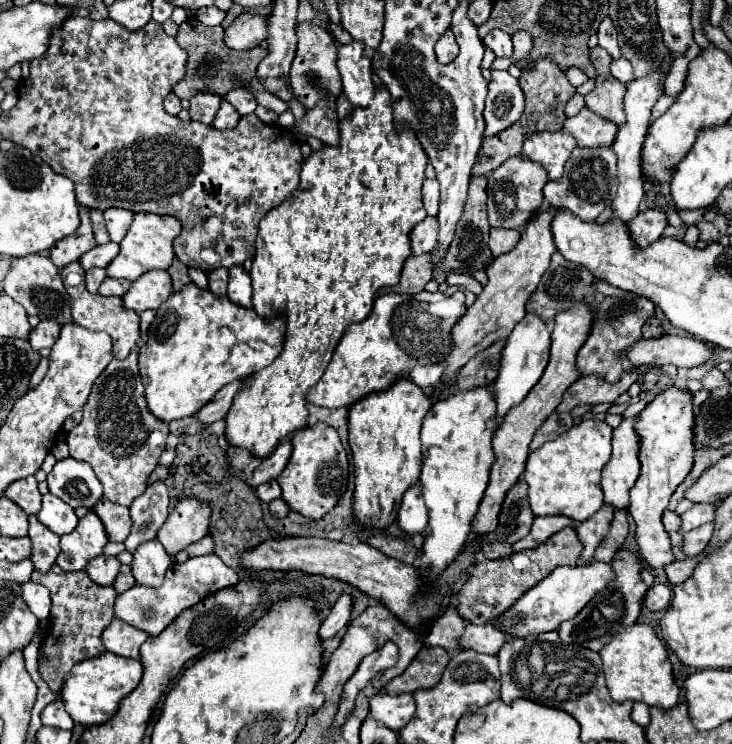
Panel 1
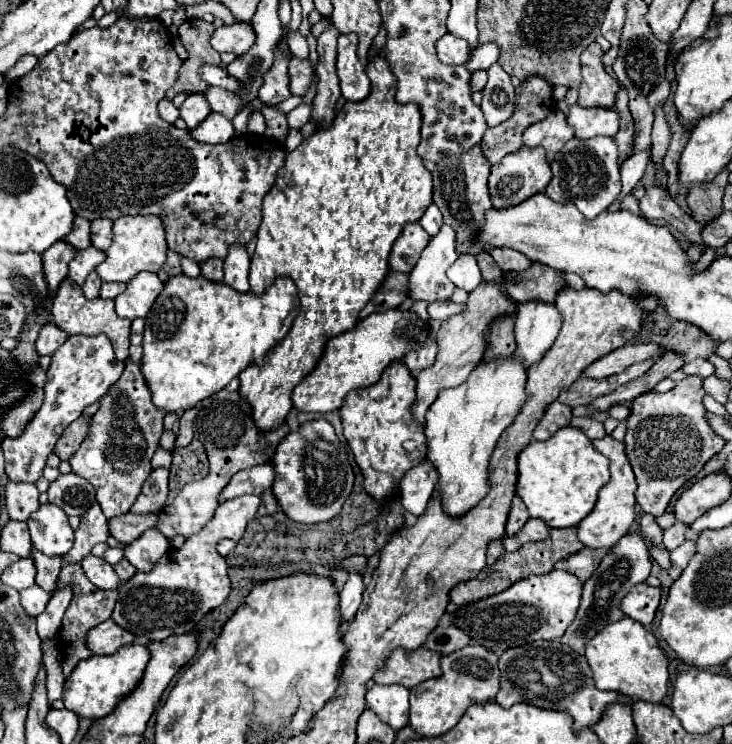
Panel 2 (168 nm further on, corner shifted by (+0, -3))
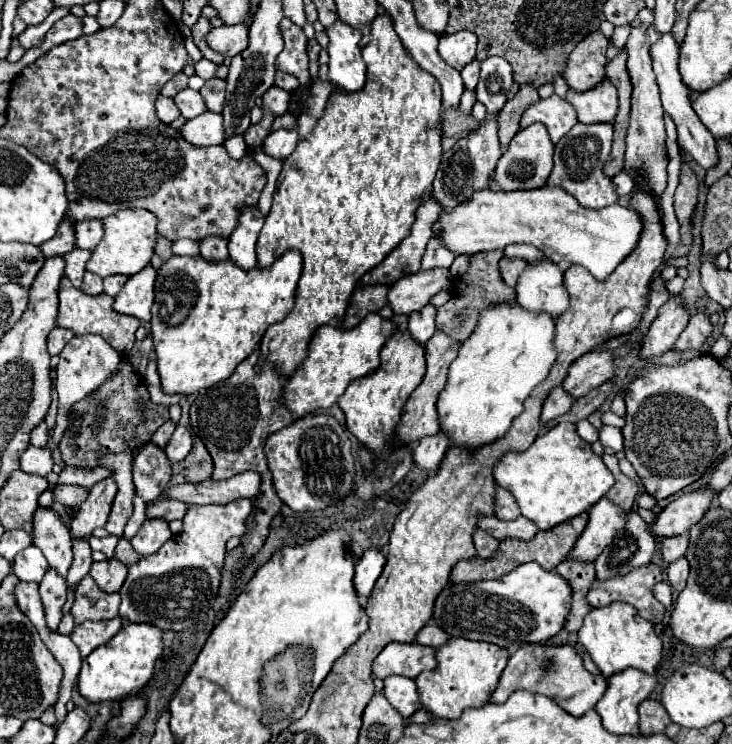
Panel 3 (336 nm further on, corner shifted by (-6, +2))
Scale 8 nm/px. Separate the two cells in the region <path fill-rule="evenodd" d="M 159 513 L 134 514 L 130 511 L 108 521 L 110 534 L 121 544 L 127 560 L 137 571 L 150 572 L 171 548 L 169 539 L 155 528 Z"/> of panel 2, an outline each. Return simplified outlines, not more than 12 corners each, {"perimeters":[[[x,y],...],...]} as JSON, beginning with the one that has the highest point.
{"perimeters":[[[130,511],[108,521],[110,534],[130,544],[155,528],[159,513]],[[158,528],[124,546],[137,571],[150,572],[169,548]]]}

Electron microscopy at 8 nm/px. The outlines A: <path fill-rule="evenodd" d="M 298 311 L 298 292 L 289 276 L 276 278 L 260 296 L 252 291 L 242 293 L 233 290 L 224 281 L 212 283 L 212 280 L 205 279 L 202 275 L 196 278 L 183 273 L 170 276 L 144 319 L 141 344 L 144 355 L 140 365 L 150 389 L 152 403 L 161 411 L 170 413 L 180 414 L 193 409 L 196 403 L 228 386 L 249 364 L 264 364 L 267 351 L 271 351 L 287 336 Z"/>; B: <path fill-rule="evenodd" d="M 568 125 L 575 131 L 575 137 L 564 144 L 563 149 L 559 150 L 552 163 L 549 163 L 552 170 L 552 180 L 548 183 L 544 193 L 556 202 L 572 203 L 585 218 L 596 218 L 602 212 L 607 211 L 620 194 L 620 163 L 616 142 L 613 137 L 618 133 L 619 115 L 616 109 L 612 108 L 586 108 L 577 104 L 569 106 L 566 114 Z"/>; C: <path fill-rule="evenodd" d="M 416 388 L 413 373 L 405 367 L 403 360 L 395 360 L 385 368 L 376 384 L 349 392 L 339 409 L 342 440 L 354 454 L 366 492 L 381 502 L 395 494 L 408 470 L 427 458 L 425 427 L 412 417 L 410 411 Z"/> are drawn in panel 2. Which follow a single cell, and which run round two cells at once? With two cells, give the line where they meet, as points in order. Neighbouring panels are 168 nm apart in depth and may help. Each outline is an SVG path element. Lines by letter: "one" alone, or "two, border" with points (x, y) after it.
A: one
B: two, border (574, 137), (581, 139), (597, 135), (612, 137)
C: one

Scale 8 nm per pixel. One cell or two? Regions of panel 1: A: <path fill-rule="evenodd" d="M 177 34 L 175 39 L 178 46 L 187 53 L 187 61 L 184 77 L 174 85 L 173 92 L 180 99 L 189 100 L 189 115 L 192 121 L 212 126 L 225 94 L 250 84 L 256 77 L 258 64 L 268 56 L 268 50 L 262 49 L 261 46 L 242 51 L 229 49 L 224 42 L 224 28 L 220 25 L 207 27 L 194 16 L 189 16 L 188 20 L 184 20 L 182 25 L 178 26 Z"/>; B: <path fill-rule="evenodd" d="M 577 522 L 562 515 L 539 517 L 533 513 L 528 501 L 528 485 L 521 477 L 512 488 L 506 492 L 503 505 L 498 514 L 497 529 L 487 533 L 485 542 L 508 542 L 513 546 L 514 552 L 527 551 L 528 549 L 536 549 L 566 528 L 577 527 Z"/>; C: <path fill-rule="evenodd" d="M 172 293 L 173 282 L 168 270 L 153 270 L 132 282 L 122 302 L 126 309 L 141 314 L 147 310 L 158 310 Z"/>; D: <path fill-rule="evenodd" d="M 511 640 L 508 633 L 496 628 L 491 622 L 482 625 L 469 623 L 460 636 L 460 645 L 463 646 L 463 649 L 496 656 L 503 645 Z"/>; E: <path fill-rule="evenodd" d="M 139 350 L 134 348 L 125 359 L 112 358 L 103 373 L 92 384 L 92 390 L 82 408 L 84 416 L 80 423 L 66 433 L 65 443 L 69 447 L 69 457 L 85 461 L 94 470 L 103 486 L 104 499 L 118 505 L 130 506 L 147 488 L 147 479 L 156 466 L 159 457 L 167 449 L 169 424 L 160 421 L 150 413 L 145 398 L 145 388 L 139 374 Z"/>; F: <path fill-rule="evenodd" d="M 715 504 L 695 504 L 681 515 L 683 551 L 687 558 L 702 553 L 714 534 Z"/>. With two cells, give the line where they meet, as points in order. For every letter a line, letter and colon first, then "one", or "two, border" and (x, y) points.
A: two, border (222, 98), (213, 92), (198, 92), (188, 99)
B: two, border (537, 516), (531, 523), (527, 535), (520, 538), (513, 546)
C: one
D: one
E: one
F: two, border (713, 522), (701, 524), (683, 533)

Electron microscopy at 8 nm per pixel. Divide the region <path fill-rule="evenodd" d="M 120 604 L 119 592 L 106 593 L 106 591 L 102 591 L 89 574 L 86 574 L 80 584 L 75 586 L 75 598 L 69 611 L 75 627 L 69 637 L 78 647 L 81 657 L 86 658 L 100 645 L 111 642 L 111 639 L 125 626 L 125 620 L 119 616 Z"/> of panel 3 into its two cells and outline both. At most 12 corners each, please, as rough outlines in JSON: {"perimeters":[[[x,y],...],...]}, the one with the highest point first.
{"perimeters":[[[86,574],[75,586],[74,625],[119,616],[119,592]],[[120,616],[85,621],[69,637],[86,658],[124,626]]]}

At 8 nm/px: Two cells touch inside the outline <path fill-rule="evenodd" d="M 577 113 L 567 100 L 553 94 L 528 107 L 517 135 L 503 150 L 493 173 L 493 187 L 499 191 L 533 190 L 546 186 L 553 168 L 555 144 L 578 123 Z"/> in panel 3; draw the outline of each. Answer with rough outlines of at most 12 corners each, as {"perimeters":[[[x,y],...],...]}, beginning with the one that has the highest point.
{"perimeters":[[[553,94],[528,107],[520,128],[542,123],[557,144],[578,123]],[[542,123],[518,130],[493,173],[494,189],[546,186],[555,144]]]}

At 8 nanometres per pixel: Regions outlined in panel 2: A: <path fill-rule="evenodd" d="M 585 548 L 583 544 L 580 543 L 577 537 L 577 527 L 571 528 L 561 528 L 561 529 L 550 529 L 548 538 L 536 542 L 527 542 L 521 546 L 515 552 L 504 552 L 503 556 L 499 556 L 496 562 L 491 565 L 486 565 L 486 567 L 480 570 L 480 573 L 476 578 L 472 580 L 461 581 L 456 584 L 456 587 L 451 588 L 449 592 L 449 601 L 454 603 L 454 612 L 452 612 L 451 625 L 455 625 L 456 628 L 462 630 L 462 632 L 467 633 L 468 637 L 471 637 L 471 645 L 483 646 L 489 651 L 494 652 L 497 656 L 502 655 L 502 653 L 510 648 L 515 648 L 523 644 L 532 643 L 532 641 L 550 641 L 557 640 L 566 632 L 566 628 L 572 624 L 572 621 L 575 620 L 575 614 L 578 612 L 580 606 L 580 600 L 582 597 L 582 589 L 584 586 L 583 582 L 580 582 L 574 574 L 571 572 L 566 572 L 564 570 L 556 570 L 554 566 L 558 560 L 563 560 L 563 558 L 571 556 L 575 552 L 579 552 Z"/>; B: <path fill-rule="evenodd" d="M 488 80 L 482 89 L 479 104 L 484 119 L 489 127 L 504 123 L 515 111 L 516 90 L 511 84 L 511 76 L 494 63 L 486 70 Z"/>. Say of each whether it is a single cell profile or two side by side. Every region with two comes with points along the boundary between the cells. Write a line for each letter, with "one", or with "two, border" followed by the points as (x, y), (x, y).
A: two, border (553, 569), (542, 574), (525, 575), (495, 594), (480, 597), (463, 606), (455, 607)
B: one

